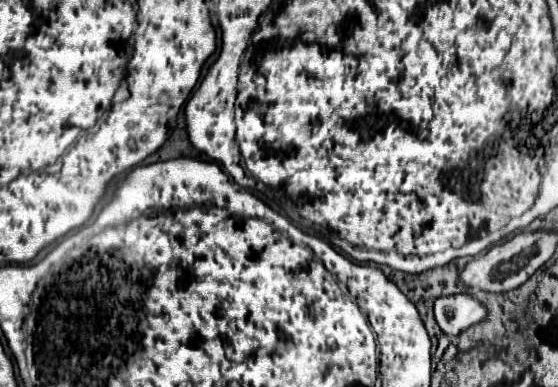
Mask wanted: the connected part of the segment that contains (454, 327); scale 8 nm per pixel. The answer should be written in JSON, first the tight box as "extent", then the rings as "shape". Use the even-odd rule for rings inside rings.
{"extent":[434,292,488,334],"shape":[[[460,292],[452,296],[440,296],[434,302],[436,320],[446,334],[460,334],[472,324],[480,324],[488,316],[488,308],[478,302],[474,294]]]}

